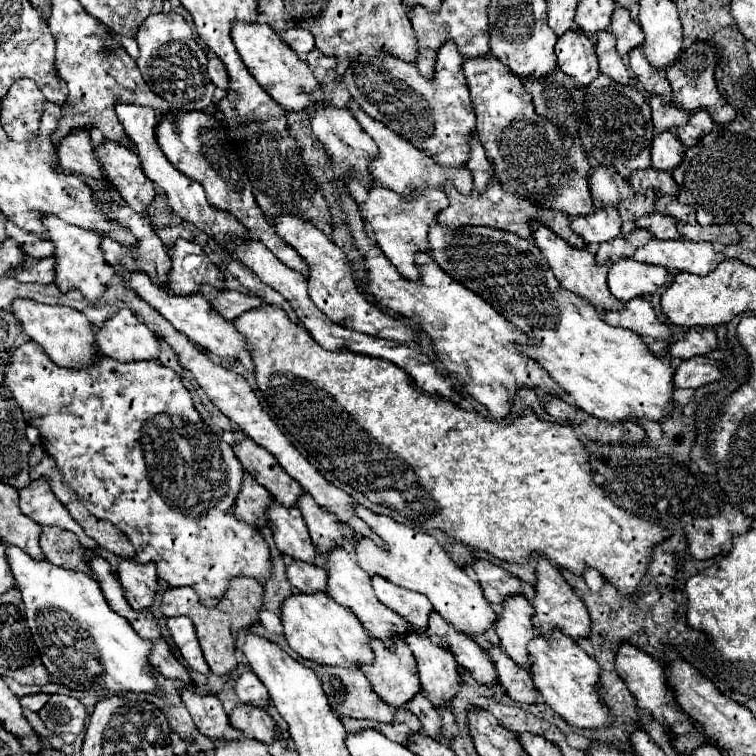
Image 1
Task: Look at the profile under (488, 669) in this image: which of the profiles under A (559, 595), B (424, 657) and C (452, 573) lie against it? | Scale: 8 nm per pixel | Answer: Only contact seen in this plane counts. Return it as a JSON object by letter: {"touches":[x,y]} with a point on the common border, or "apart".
{"A":"apart","B":{"touches":[454,659]},"C":{"touches":[452,625]}}

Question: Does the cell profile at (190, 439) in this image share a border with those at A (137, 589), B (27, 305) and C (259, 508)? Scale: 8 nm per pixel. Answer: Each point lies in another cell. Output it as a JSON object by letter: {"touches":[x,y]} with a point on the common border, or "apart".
{"A":{"touches":[154,566]},"B":{"touches":[59,364]},"C":{"touches":[236,501]}}

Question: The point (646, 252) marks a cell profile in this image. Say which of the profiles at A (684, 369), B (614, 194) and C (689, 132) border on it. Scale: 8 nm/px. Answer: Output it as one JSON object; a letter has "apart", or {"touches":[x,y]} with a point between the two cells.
{"A":"apart","B":"apart","C":"apart"}

